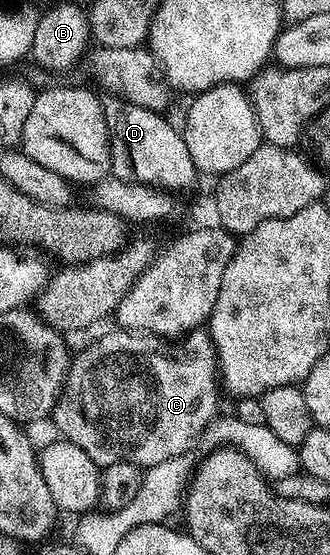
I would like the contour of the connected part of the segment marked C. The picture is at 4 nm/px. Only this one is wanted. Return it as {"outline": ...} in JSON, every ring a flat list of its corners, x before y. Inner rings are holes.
{"outline":[[113,328,110,334,105,334,102,338,95,339,86,350,81,350,78,354,76,351,72,355,69,371,65,373,65,382,61,386,61,394,57,398,57,403,53,406,51,422,57,425,57,430,61,433,58,435,64,441,75,444,75,448,83,448,83,452,87,452,87,456,91,456,91,460,99,468,104,468,111,464,119,464,120,462,148,468,159,464,163,460,182,457,186,453,185,449,200,434,202,437,206,433,209,423,214,421,215,415,218,413,218,411,216,412,217,390,219,391,217,349,215,349,212,340,209,338,208,329,193,330,190,334,186,334,184,338,176,342,164,338,156,338,153,334,138,334,136,330]]}

